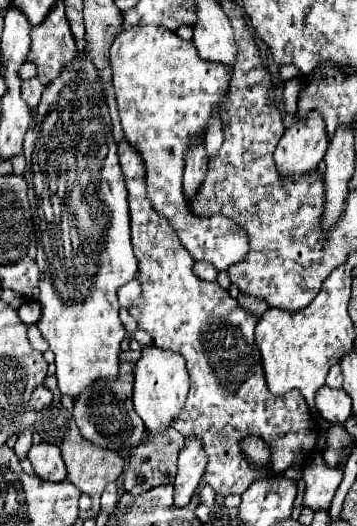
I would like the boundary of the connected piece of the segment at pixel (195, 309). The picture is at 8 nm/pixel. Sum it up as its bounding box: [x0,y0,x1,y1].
[118,139,318,497]

